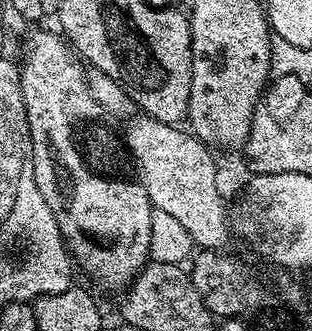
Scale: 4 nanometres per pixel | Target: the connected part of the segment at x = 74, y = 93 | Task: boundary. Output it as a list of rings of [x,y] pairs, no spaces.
[[[40,29],[30,34],[28,46],[24,49],[24,61],[20,65],[22,103],[26,103],[32,136],[36,182],[45,199],[56,203],[60,197],[56,190],[60,181],[56,176],[61,173],[69,181],[68,202],[55,210],[68,252],[72,254],[75,264],[79,268],[81,265],[98,284],[120,291],[131,285],[150,260],[154,206],[139,180],[120,181],[124,179],[101,175],[82,160],[78,145],[76,149],[68,109],[82,108],[84,99],[86,101],[89,96],[86,69],[72,46],[59,32],[56,33]]]

